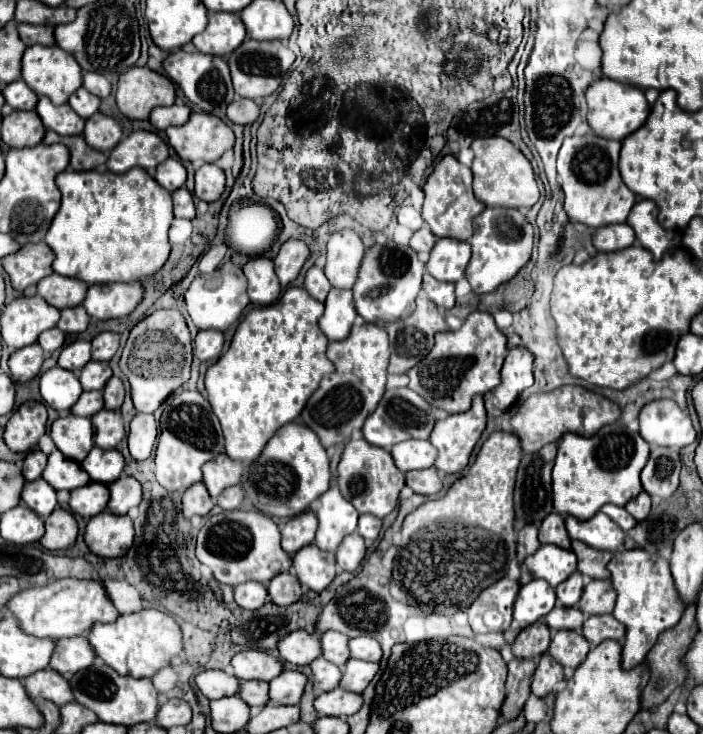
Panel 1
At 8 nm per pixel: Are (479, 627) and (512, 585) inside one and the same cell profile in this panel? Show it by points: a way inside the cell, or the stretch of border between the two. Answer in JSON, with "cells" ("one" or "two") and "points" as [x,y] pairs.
{"cells":"one","points":[[475,621],[500,586]]}

